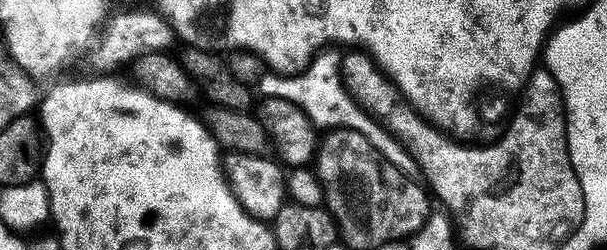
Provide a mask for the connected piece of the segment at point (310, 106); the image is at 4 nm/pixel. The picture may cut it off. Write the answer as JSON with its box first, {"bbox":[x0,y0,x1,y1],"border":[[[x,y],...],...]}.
{"bbox":[261,48,372,130],"border":[[[325,48],[310,59],[309,65],[295,75],[268,75],[262,81],[261,87],[268,97],[289,99],[298,106],[312,123],[327,130],[338,128],[367,128],[372,125],[372,118],[352,100],[351,94],[344,88],[340,64],[342,53],[335,48]]]}

